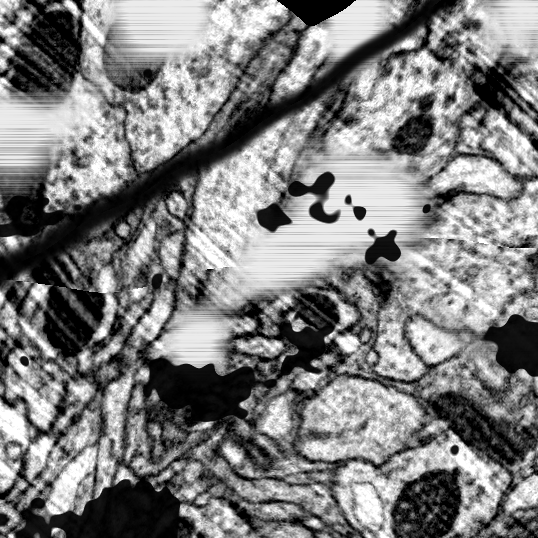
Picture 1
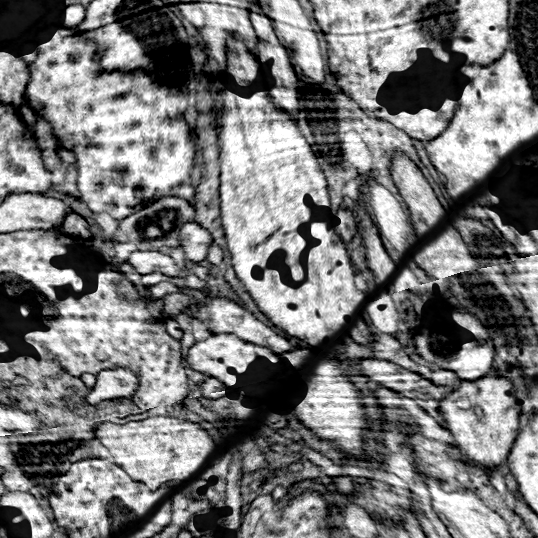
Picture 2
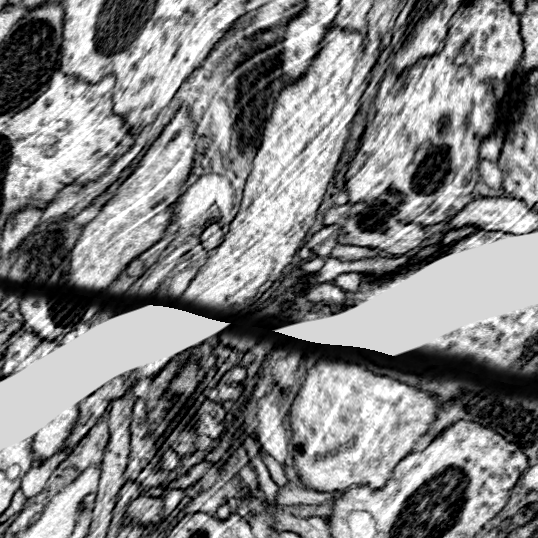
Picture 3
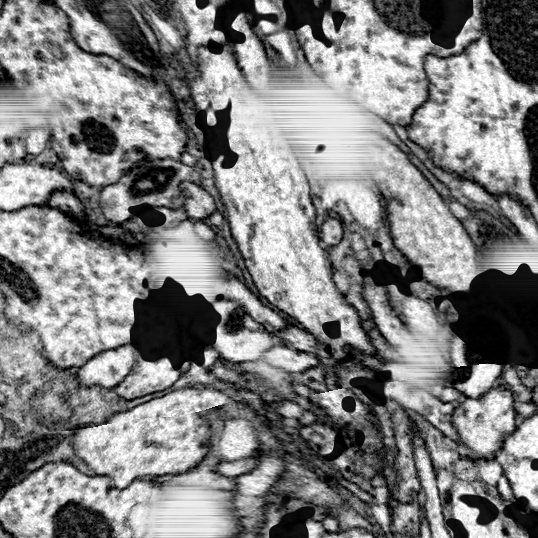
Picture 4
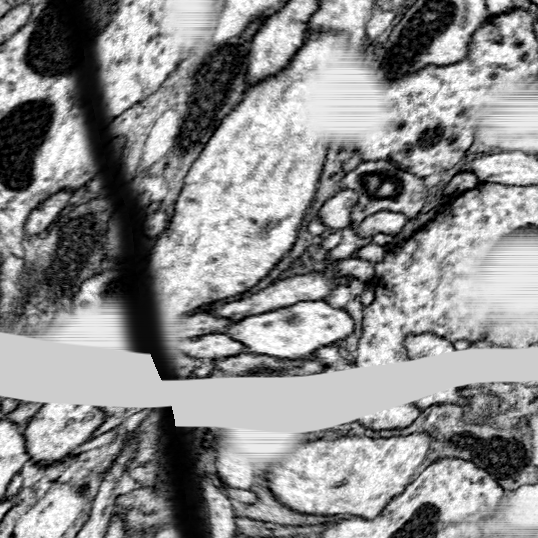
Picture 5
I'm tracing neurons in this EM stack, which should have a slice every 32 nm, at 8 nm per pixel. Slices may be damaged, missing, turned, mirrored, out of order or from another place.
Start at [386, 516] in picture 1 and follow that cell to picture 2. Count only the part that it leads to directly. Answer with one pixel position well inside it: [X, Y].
[102, 511]

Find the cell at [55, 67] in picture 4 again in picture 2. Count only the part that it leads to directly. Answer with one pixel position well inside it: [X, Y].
[124, 145]

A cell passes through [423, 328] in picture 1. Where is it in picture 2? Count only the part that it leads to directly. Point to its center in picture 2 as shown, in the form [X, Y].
[121, 383]

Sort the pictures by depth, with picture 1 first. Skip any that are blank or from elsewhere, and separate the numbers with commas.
1, 3, 4, 5, 2

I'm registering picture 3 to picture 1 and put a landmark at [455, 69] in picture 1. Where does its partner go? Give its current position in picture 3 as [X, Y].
[470, 77]

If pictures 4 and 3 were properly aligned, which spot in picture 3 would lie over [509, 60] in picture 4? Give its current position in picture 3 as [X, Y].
[31, 99]

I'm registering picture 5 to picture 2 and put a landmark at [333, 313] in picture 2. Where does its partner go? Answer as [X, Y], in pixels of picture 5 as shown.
[172, 284]

